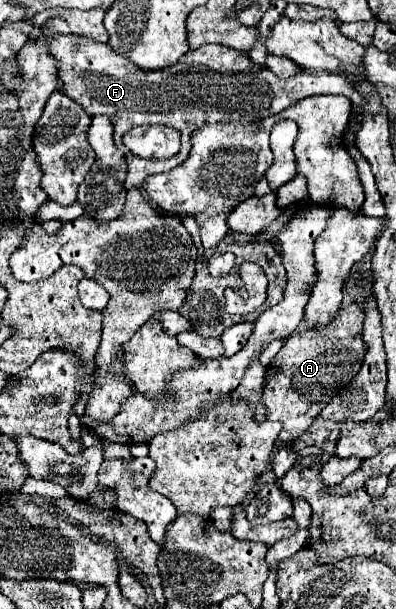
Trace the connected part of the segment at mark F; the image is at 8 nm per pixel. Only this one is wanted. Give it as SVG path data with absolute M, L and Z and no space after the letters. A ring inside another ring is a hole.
M55 35L51 39L51 51L59 63L63 93L77 101L89 117L107 115L115 127L115 145L121 143L121 135L125 131L137 125L167 125L183 133L181 151L169 161L145 161L131 155L131 159L127 159L127 189L139 189L147 175L167 173L181 165L191 151L191 133L201 129L205 123L261 121L305 97L325 93L349 97L353 101L353 109L357 111L363 105L361 93L357 93L357 89L345 81L343 75L313 75L311 71L301 71L289 79L279 79L269 69L253 65L245 53L223 45L203 45L195 51L187 51L187 55L175 65L157 71L145 71L131 59L117 55L109 45L81 35Z

